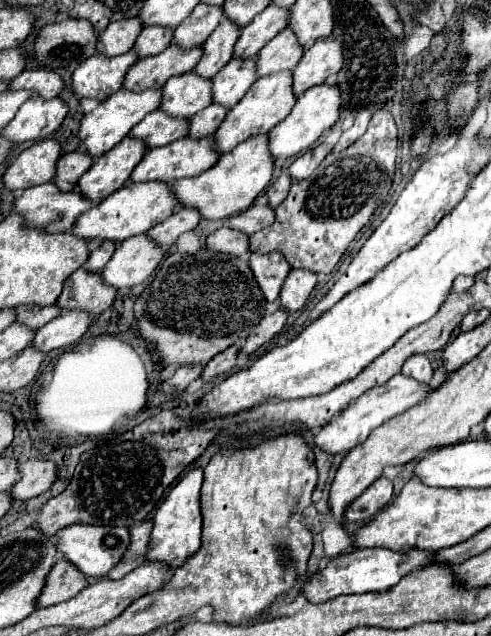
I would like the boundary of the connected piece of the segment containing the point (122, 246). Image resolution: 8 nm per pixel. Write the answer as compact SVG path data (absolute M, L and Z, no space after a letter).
M140 234L128 238L126 242L120 242L116 246L110 262L100 272L102 282L116 290L136 286L154 272L154 268L160 264L160 258L162 250L154 242L150 242L148 236Z

